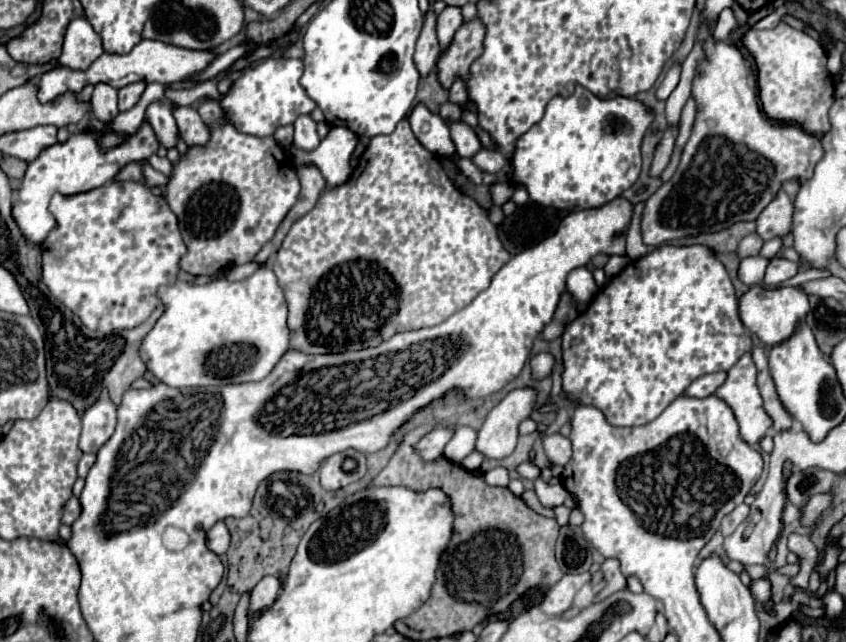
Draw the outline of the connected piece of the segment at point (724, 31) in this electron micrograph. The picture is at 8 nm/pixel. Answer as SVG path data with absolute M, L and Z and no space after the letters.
M729 7L719 13L717 25L715 25L715 31L713 31L715 41L727 41L729 39L731 32L737 26L736 18L733 14Z

